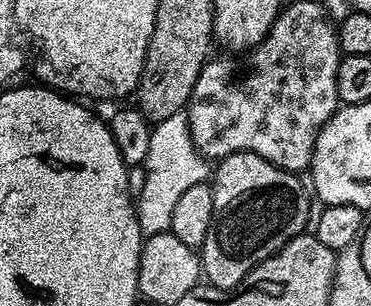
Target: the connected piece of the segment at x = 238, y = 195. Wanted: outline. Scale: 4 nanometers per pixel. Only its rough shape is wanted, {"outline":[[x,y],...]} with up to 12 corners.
{"outline":[[251,151],[217,160],[209,286],[237,287],[307,230],[312,195]]}

